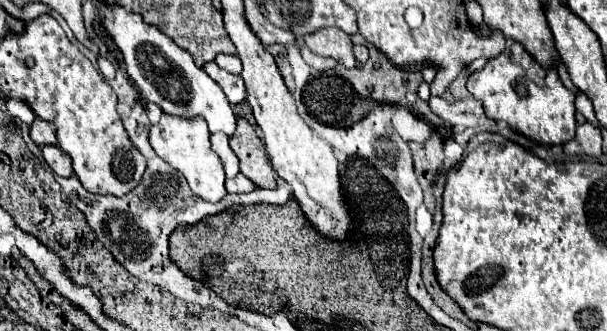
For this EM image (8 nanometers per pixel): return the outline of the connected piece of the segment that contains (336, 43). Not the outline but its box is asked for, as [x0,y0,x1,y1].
[304,28,356,68]

